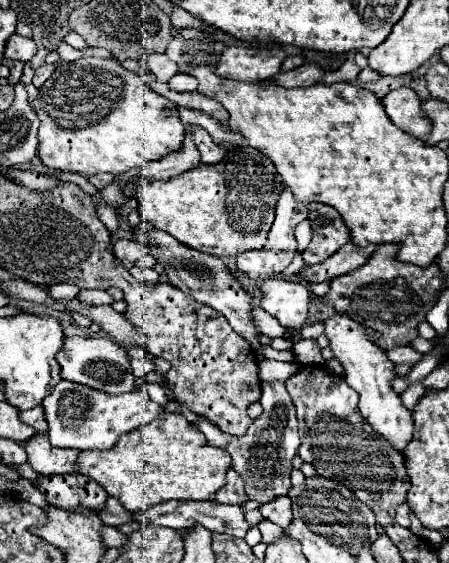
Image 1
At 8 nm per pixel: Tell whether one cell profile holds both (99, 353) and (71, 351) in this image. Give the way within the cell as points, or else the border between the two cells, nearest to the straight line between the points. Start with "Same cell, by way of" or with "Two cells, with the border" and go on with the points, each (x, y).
Same cell, by way of (85, 353)

